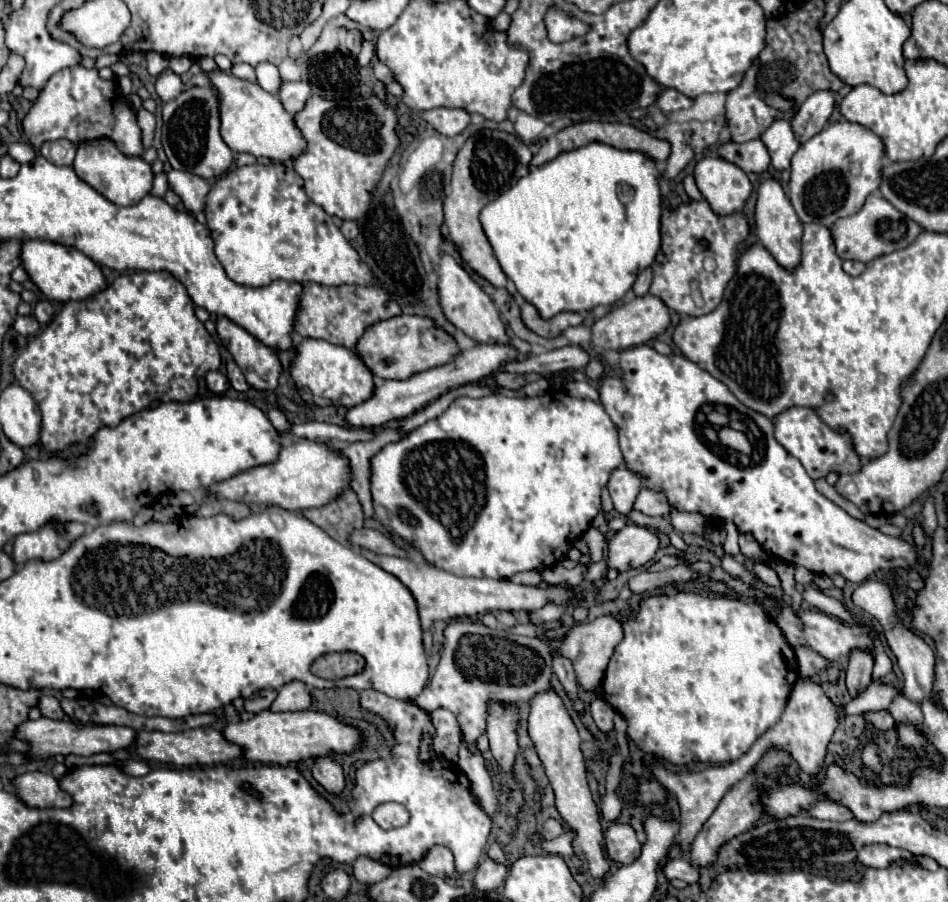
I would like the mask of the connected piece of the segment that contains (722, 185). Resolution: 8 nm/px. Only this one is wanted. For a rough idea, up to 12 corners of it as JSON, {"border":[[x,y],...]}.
{"border":[[718,156],[702,158],[694,178],[718,216],[740,212],[748,176]]}

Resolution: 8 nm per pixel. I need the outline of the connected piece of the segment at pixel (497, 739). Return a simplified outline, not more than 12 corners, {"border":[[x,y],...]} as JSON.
{"border":[[490,704],[486,732],[502,772],[518,754],[516,708]]}

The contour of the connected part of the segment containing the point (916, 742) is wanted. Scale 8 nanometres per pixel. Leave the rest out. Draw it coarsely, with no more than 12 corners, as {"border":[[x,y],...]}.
{"border":[[908,724],[898,726],[902,746],[920,748],[926,738]]}

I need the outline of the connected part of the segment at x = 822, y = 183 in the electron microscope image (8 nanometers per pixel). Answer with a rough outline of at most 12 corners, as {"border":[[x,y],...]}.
{"border":[[840,120],[792,158],[802,222],[832,226],[880,184],[884,144]]}

